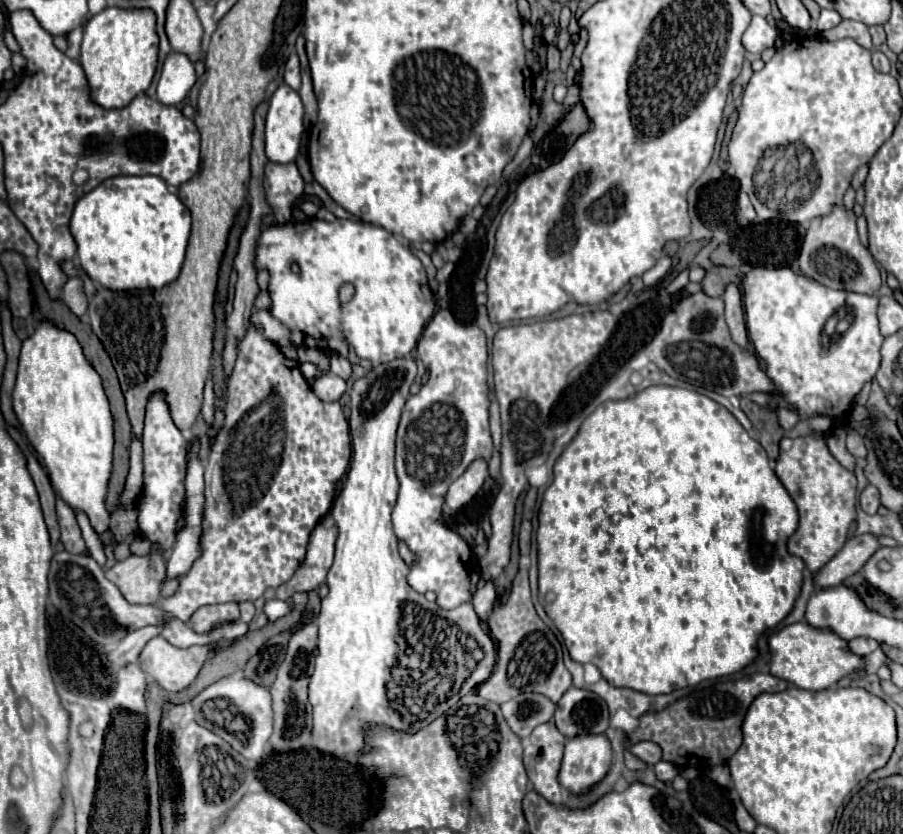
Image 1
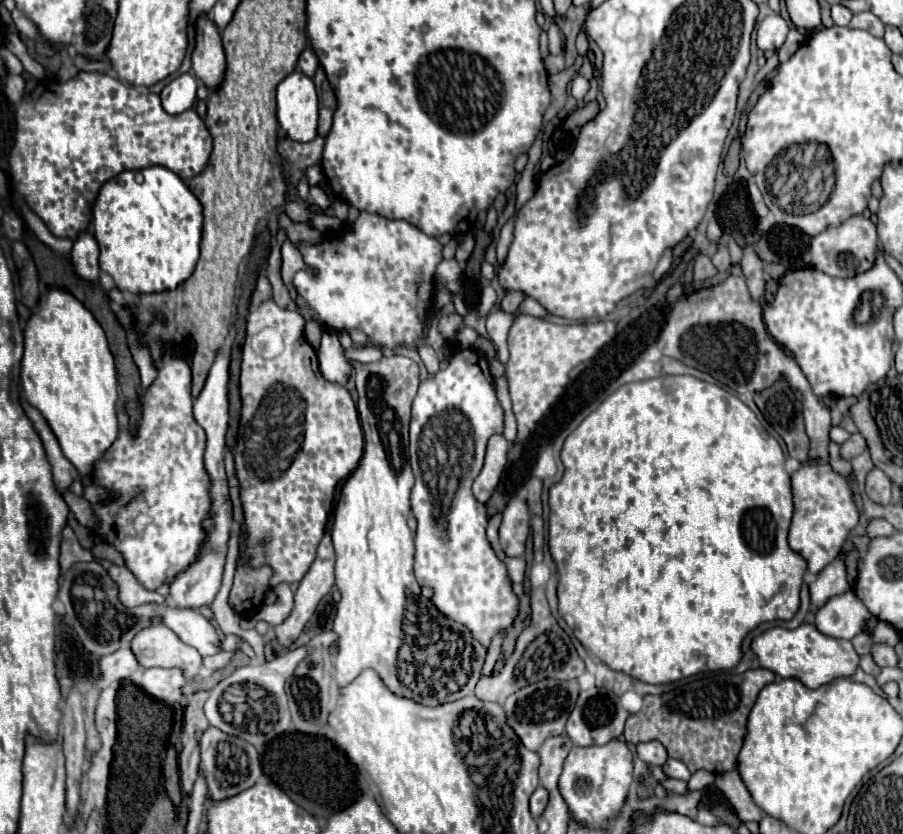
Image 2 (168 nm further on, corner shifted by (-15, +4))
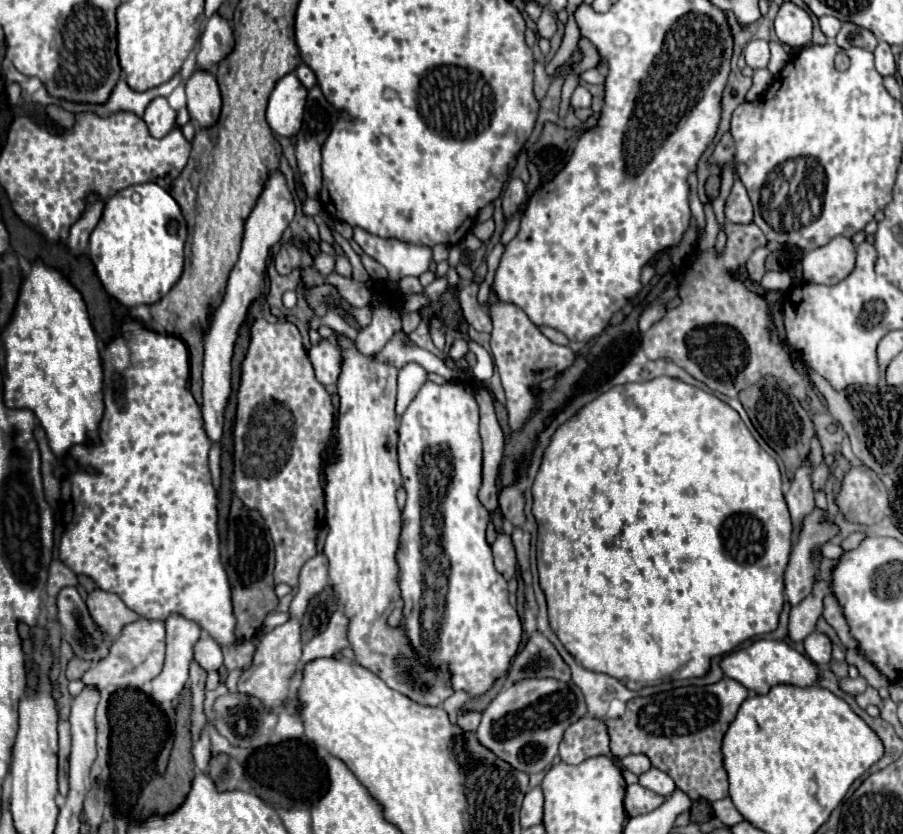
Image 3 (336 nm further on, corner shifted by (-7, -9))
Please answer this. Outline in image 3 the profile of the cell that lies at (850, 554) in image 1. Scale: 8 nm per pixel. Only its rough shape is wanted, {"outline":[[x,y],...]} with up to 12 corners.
{"outline":[[828,582],[790,610],[788,638],[804,640],[816,630]]}

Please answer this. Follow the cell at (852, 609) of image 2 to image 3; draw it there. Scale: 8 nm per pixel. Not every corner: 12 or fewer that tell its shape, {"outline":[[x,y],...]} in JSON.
{"outline":[[814,630],[804,640],[806,656],[826,666],[832,656],[832,642]]}

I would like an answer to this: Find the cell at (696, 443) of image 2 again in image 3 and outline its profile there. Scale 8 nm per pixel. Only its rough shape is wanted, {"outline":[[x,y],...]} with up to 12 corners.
{"outline":[[678,378],[558,426],[550,626],[630,690],[778,626],[776,460]]}

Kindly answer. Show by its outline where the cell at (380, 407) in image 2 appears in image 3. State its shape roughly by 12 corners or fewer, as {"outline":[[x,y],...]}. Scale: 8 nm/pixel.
{"outline":[[338,334],[324,554],[354,662],[427,706],[400,598],[398,368]]}

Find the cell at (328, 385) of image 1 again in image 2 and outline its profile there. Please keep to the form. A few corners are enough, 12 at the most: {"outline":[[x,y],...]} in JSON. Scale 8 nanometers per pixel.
{"outline":[[324,331],[320,373],[330,383],[348,383],[350,371],[336,333]]}

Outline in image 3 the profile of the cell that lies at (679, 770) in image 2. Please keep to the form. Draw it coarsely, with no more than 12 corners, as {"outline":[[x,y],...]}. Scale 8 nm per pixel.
{"outline":[[658,768],[640,774],[638,784],[668,798],[672,778]]}

